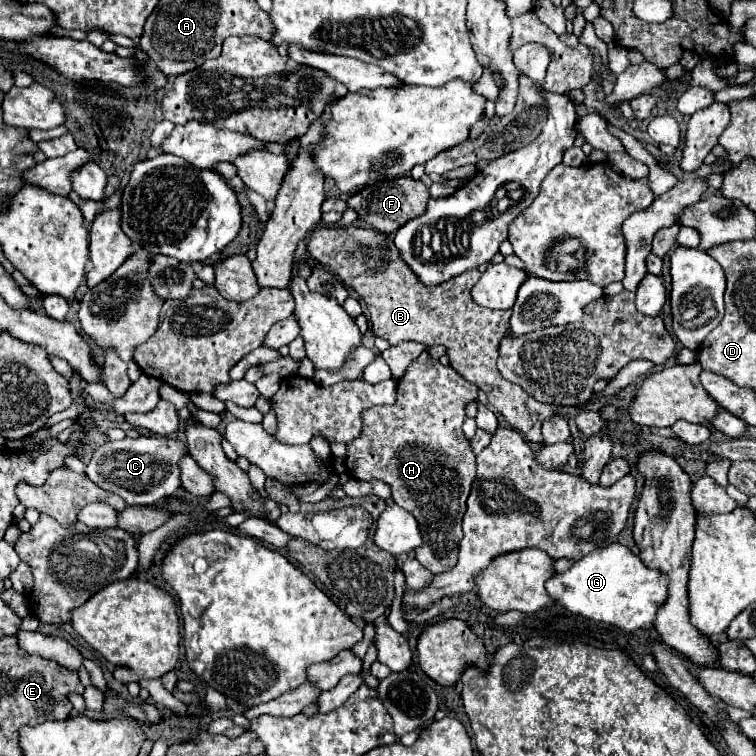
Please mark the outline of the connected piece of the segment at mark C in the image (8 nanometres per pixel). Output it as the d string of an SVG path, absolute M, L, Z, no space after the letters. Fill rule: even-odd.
M126 437L98 447L86 465L86 475L98 487L120 495L128 505L154 505L180 487L178 463L184 455L188 455L188 447L178 437Z

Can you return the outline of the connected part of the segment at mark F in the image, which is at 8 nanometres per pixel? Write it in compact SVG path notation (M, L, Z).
M396 177L396 181L380 181L376 185L368 185L368 189L362 189L348 197L348 207L358 213L358 219L364 225L370 225L372 229L380 233L394 233L398 227L402 227L406 221L420 217L426 209L426 203L430 199L428 187L422 181L414 181L410 177Z

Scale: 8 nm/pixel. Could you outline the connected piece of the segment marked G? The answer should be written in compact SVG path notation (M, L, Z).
M620 543L592 551L588 557L576 561L568 571L556 573L546 581L548 597L574 615L614 625L622 631L636 631L652 627L656 609L664 603L668 579L654 569L646 569L638 555Z

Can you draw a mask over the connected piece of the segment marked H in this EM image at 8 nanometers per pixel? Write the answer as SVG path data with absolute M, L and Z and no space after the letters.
M426 351L406 369L396 387L396 403L372 407L362 413L362 433L346 445L348 475L360 481L384 481L392 489L392 501L404 507L420 525L422 545L414 549L416 559L426 569L452 569L458 561L458 543L462 539L462 517L466 499L476 475L476 457L468 449L468 439L462 433L466 405L478 399L478 387L460 377L452 367L440 365Z

